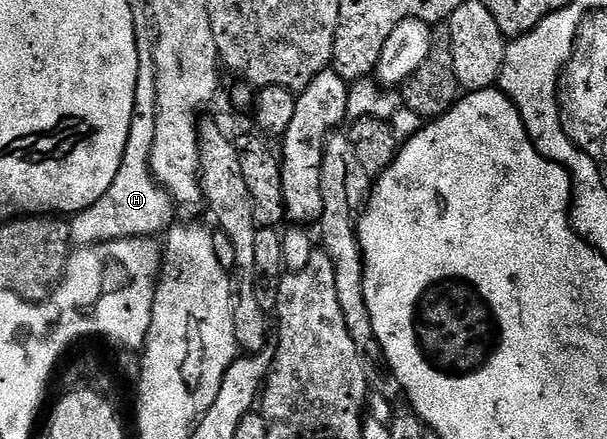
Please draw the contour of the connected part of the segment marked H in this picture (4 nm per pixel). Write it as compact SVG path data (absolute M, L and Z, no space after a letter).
M145 25L137 31L139 51L139 79L135 83L135 111L131 115L131 131L127 135L127 151L119 163L115 183L107 187L107 195L99 203L91 203L72 218L72 244L88 247L118 241L124 237L156 238L174 224L175 202L151 171L151 149L155 147L155 117L157 115L157 68L155 67L155 39L152 26Z

